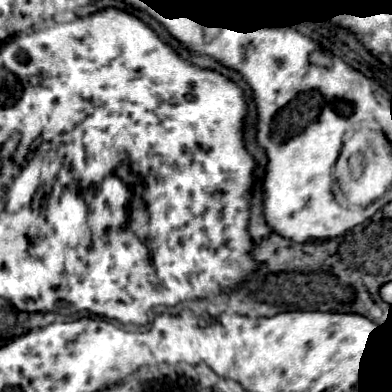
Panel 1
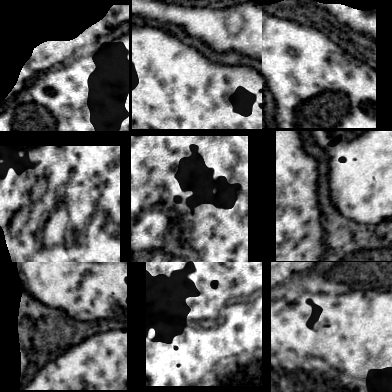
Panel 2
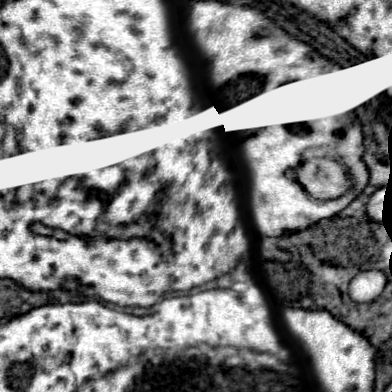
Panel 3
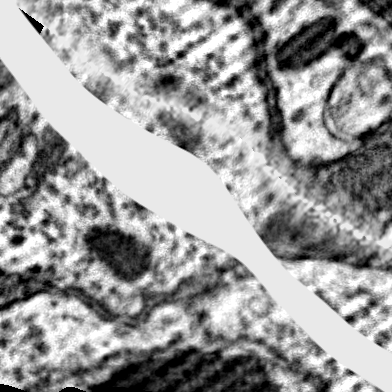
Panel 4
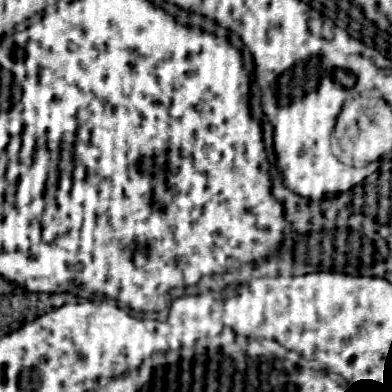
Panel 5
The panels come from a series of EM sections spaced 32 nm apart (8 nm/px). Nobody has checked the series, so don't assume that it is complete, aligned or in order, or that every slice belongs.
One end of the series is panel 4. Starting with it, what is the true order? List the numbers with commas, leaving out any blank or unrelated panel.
4, 5, 1, 2, 3

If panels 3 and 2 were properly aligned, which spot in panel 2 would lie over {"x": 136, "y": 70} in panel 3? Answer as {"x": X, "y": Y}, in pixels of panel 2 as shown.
{"x": 168, "y": 117}

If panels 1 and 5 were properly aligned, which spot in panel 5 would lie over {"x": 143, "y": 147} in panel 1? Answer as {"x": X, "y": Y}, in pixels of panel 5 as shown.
{"x": 156, "y": 144}

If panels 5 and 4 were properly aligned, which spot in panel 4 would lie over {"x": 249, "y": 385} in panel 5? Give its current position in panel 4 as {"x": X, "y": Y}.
{"x": 222, "y": 386}

